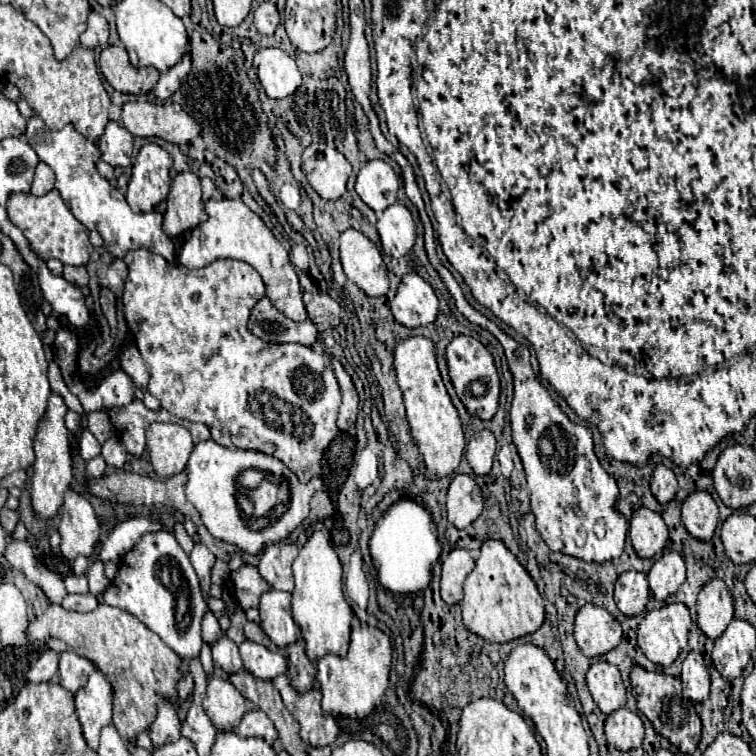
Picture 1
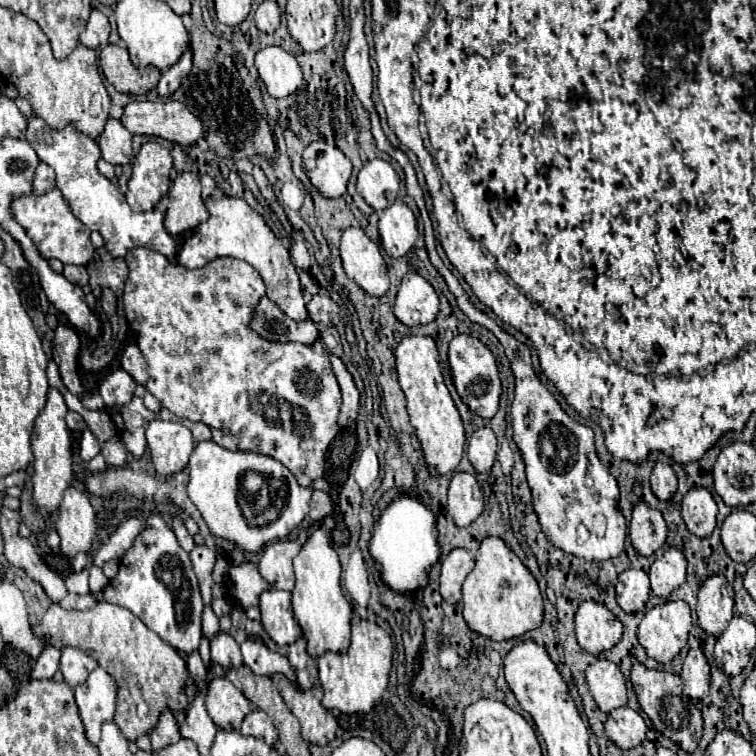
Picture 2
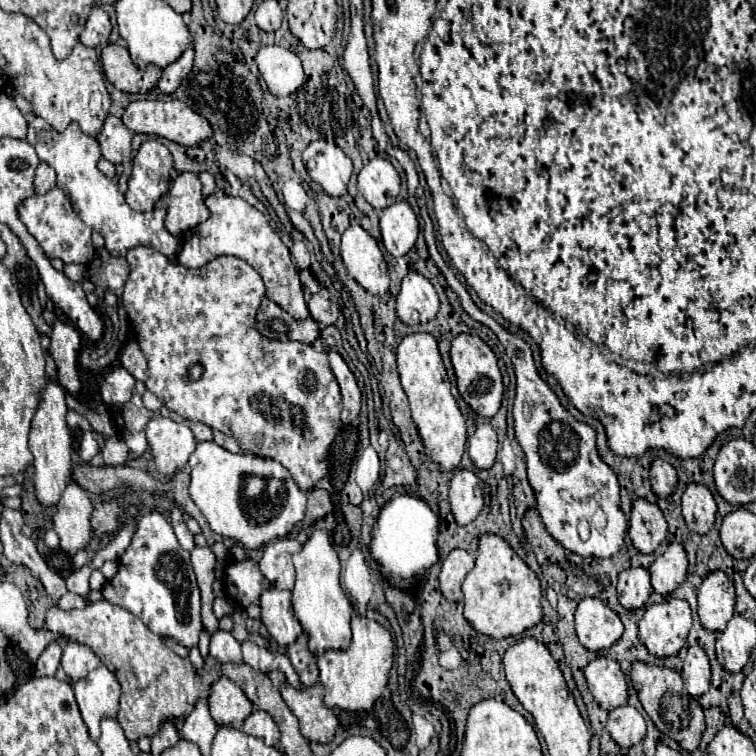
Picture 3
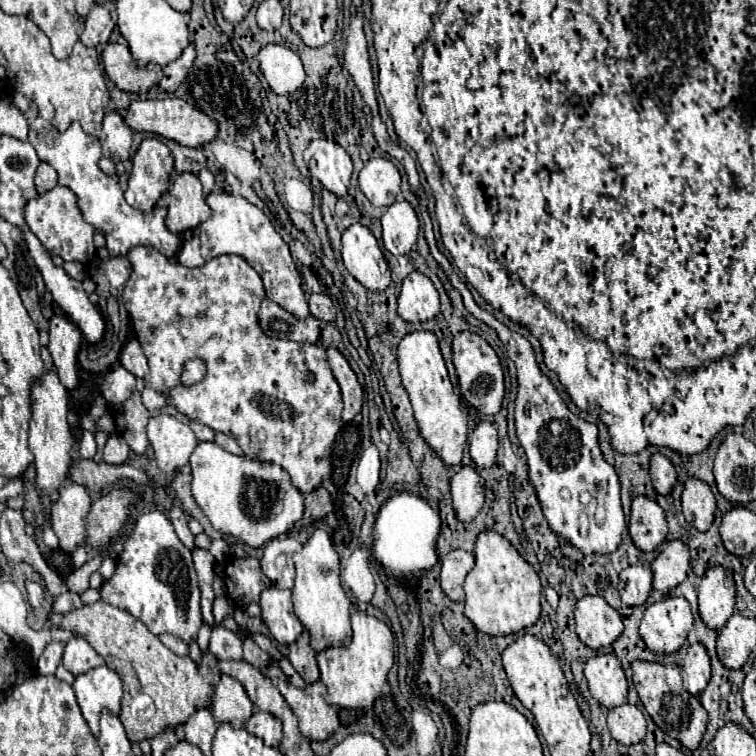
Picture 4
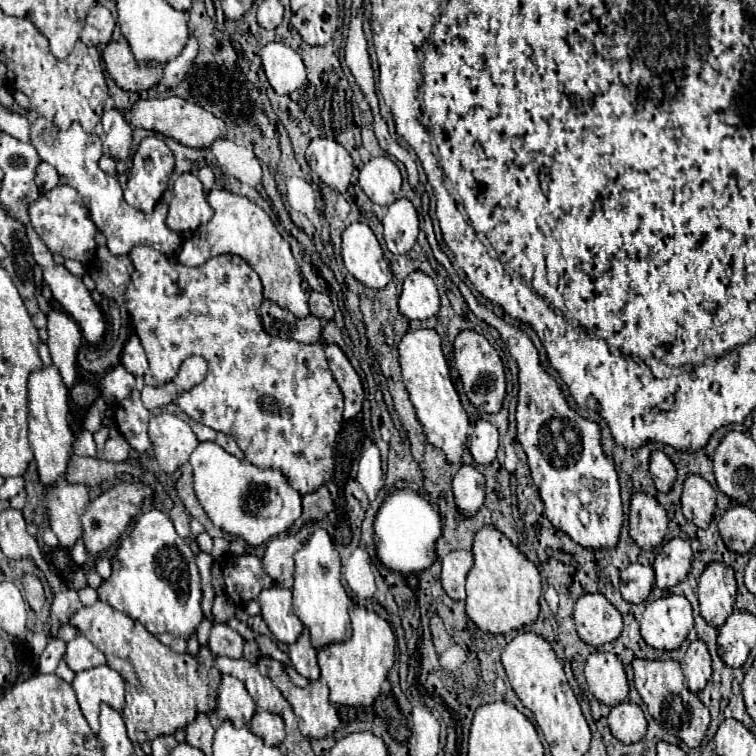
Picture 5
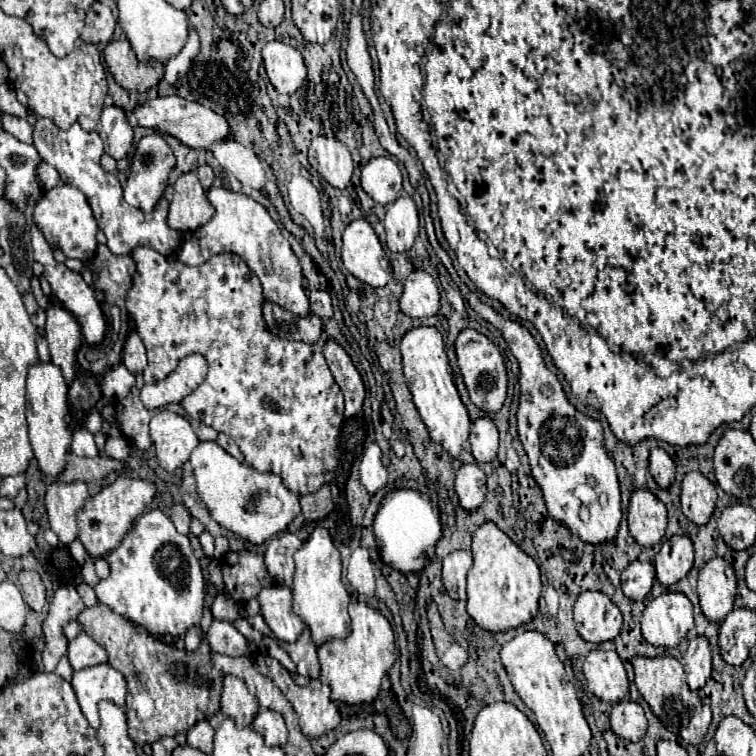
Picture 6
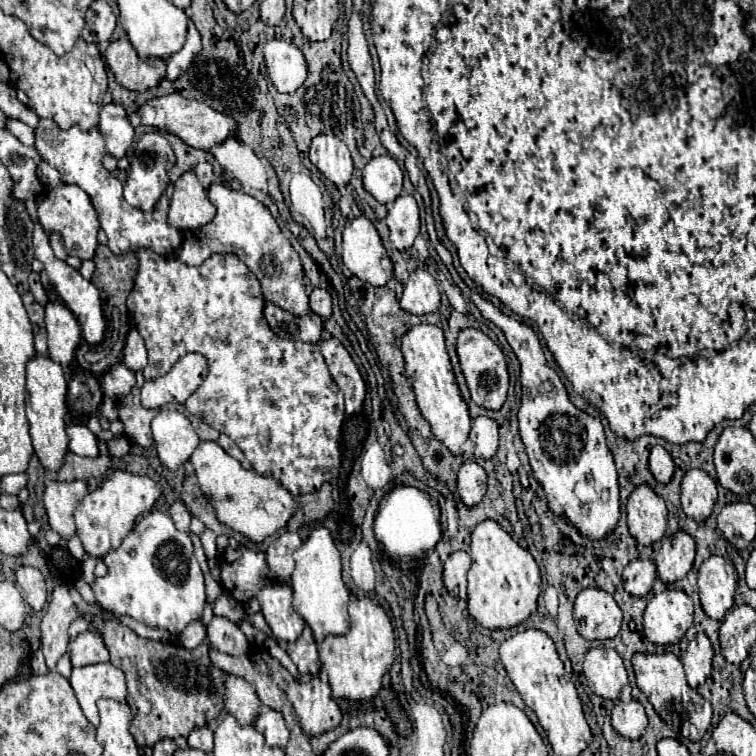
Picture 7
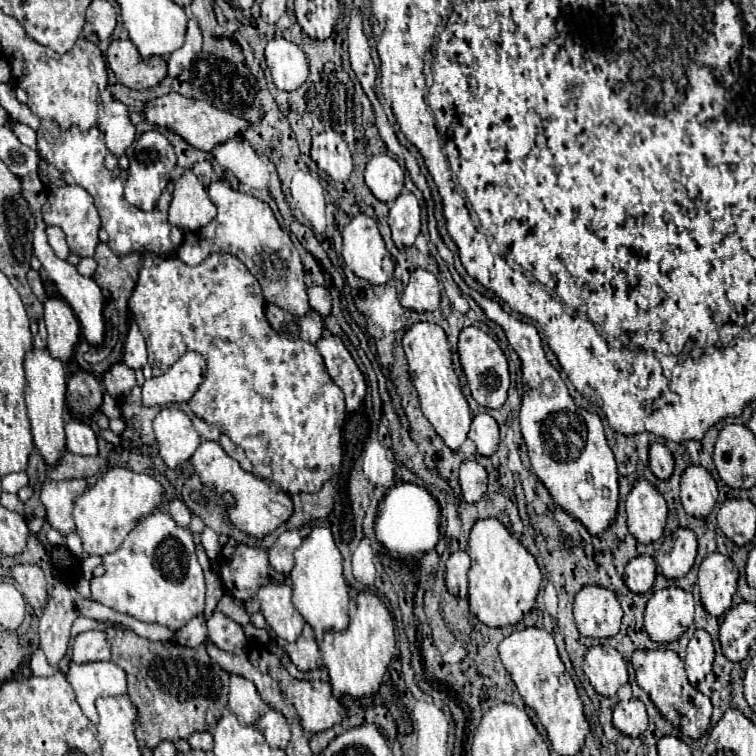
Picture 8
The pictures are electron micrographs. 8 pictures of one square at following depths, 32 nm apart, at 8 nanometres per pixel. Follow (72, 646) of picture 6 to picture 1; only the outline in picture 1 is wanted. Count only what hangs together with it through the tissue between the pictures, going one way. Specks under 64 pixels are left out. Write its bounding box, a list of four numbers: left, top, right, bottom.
[60,650,96,694]

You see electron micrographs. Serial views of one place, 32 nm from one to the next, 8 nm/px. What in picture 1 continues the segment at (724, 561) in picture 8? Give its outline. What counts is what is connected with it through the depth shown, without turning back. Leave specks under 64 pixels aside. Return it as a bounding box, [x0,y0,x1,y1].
[696,578,734,638]

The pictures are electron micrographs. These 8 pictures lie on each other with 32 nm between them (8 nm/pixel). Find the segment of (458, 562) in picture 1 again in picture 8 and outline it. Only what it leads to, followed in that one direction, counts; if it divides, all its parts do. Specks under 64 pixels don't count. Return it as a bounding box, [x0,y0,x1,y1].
[446,552,470,596]

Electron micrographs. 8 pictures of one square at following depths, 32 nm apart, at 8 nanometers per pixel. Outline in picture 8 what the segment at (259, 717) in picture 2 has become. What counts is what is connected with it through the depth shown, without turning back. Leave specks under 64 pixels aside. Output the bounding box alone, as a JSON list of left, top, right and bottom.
[256,710,290,748]

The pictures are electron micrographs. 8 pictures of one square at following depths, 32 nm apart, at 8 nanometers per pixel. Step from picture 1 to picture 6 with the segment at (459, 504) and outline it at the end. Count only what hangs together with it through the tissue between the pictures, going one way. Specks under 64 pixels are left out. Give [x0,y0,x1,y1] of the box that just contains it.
[454,464,486,510]

